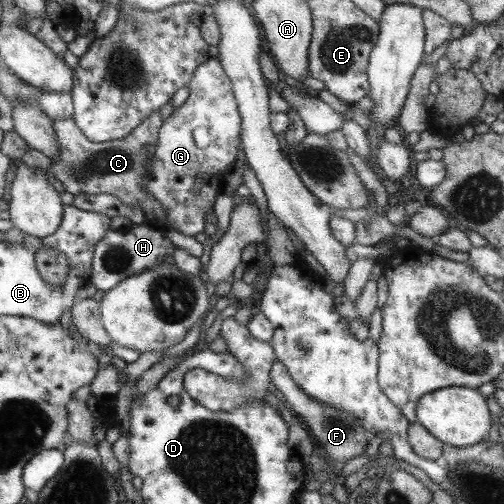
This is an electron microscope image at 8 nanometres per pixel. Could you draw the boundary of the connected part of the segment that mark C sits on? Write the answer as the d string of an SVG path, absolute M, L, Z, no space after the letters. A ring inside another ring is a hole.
M151 112L140 124L120 140L93 144L77 129L71 117L52 120L52 130L57 142L57 152L49 158L51 164L45 170L55 178L69 194L111 194L129 207L139 207L145 213L145 223L151 227L167 228L163 206L145 194L138 178L144 174L146 164L152 160L156 148L158 129L164 122L159 112Z

